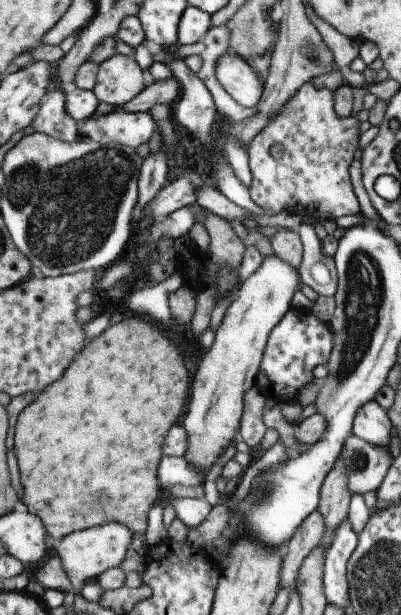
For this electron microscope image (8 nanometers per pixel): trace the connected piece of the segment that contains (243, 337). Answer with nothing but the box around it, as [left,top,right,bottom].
[181,254,300,481]

